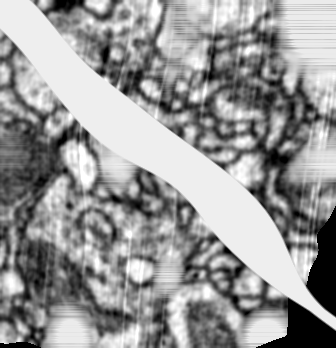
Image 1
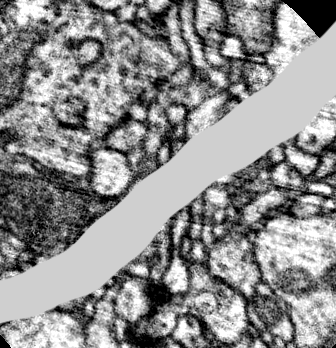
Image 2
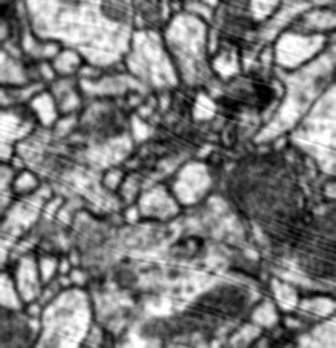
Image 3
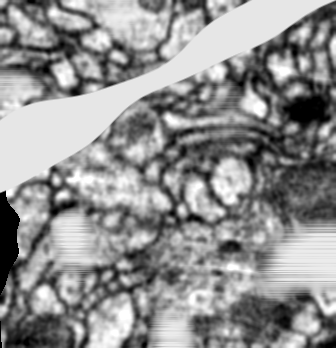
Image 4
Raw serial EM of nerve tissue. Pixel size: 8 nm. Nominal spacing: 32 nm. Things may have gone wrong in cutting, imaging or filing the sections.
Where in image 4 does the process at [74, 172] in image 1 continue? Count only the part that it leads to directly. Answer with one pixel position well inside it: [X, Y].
[230, 184]

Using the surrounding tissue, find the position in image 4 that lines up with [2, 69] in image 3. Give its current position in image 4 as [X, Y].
[23, 33]

